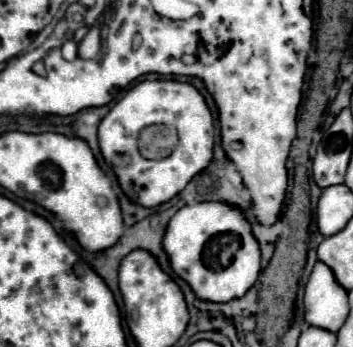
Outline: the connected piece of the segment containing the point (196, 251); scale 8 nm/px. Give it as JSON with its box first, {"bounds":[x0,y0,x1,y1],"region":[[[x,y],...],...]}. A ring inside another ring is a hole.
{"bounds":[163,202,261,302],"region":[[[199,202],[177,210],[167,224],[163,246],[173,272],[189,282],[201,300],[229,302],[241,298],[261,272],[259,242],[241,210],[227,202]]]}

